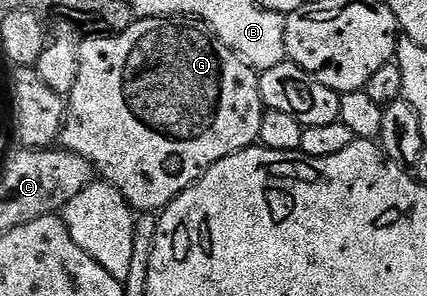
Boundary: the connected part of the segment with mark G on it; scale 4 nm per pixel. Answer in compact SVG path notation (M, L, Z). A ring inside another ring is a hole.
M162 16L161 18L145 18L136 20L123 32L114 34L95 34L92 40L78 45L79 69L77 80L73 82L73 90L65 100L65 119L63 129L59 132L58 143L73 154L81 154L90 162L92 169L99 172L106 183L111 184L127 199L131 209L139 214L155 214L172 204L193 182L197 182L221 158L229 158L229 154L240 152L242 148L252 147L261 134L261 118L264 114L263 99L259 93L259 78L255 69L250 68L229 46L222 44L216 36L212 36L206 27L183 18Z

